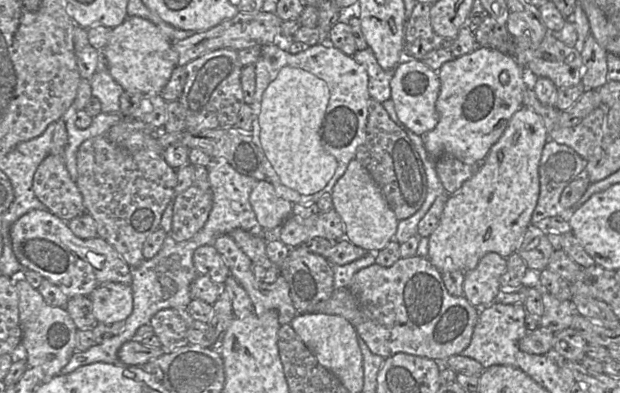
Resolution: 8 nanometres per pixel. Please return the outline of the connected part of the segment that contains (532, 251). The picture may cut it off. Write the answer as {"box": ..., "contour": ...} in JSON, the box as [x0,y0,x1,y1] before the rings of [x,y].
{"box":[516,224,553,272],"contour":[[[530,224],[516,253],[525,261],[529,270],[541,272],[547,268],[553,252],[546,233]]]}

